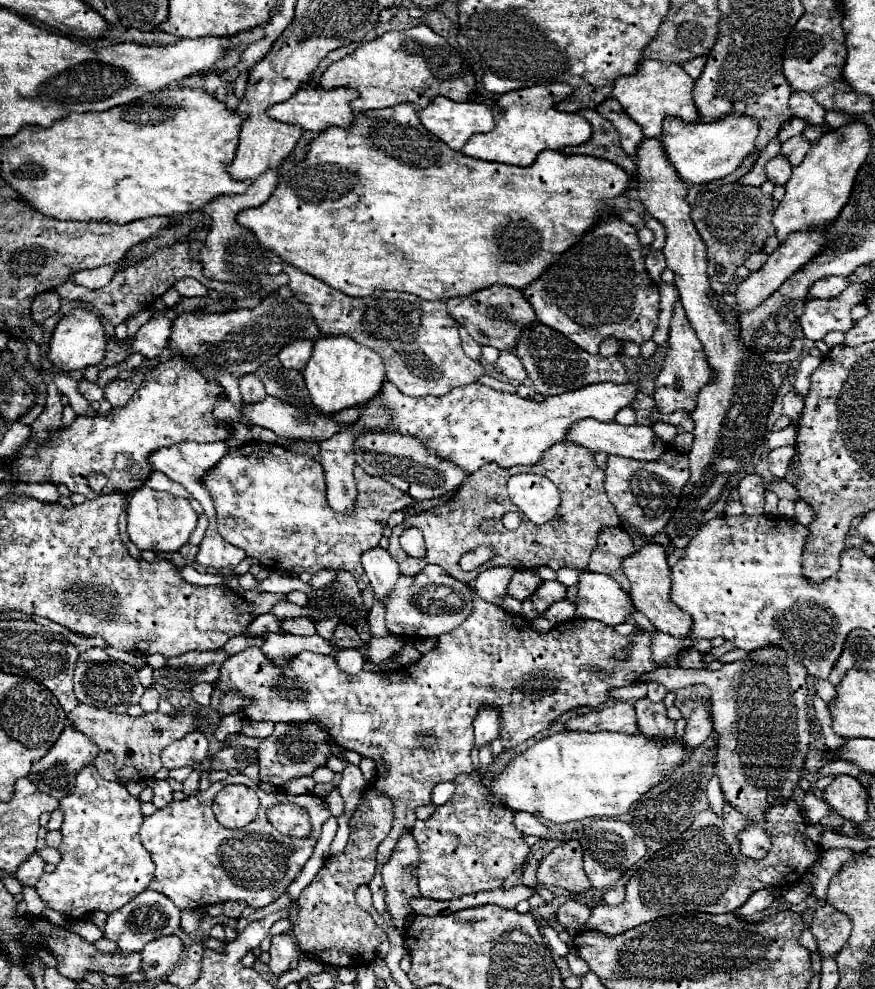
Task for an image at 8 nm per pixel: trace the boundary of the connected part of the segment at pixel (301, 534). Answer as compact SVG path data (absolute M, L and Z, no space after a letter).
M256 441L252 445L228 449L222 461L204 477L204 487L214 499L220 535L228 543L244 549L248 557L258 559L262 567L288 575L300 575L304 571L310 571L314 575L320 569L346 569L354 573L354 577L358 577L364 573L360 565L360 555L378 545L390 513L410 507L412 497L382 481L380 477L370 477L364 469L355 468L358 497L350 515L342 515L328 505L324 471L312 455L296 455L276 443Z

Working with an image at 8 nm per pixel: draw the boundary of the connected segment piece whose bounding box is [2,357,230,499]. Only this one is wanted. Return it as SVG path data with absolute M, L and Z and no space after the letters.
M172 357L146 375L126 405L110 409L106 415L78 415L72 425L54 429L52 437L44 443L30 437L14 457L2 463L2 469L8 473L8 479L2 483L62 483L72 493L94 499L98 493L88 487L88 477L100 473L108 479L108 491L130 493L140 489L152 473L148 469L148 455L152 451L180 441L222 441L230 435L230 423L212 417L216 393L224 393L220 383L204 381L182 357Z

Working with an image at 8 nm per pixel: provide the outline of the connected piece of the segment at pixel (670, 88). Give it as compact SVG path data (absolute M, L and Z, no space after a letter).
M640 61L634 75L622 75L614 81L612 97L622 105L626 115L642 127L646 139L660 135L660 121L668 115L680 117L686 123L698 121L698 109L692 101L694 79L684 73L684 69L676 63L664 61Z

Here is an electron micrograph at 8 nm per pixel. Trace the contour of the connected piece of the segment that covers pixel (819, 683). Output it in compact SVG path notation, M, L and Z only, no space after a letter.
M816 679L816 693L818 693L826 703L830 703L832 697L836 695L836 691L834 691L834 687L832 687L832 683L830 683L828 679Z

